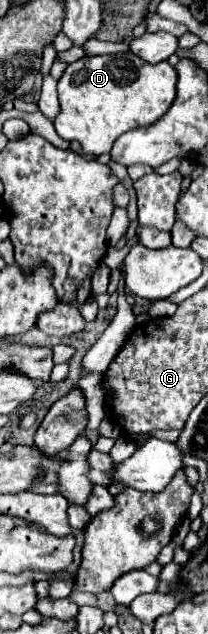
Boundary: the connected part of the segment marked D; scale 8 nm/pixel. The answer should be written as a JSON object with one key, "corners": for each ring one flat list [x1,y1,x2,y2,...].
{"corners":[[131,51,117,53,117,55,83,57,67,65,57,89,59,89,59,103,61,103,61,113,55,119,57,133,67,141,79,141,85,153,101,155,101,153,109,153,115,139,121,137,123,133,139,127,149,127,169,111,177,95,177,71,167,61,151,65,145,59,133,55]]}

